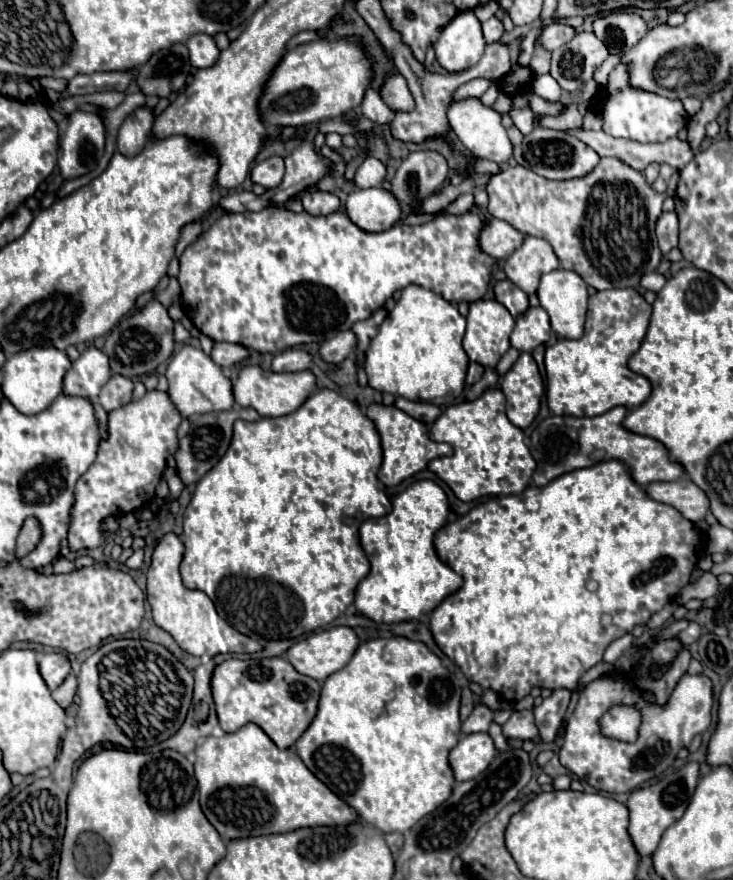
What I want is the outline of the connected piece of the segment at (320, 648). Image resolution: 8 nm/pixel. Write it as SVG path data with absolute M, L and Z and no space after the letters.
M330 627L330 629L320 629L314 631L310 635L306 635L304 639L300 639L298 643L294 643L288 651L286 651L286 659L294 665L294 669L298 669L300 673L306 673L308 677L314 677L318 683L324 683L328 675L340 671L350 657L354 655L356 647L358 647L358 637L350 627Z

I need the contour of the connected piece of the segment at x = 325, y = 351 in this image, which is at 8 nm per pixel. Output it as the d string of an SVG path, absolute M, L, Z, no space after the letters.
M342 331L320 347L320 355L328 363L342 363L356 347L358 339L352 331Z

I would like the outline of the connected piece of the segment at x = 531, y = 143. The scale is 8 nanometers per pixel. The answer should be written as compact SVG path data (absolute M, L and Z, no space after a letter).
M534 125L532 133L524 135L520 145L514 145L514 159L518 165L522 165L546 179L584 177L600 163L600 155L594 153L594 149L590 149L588 145L582 145L582 141L578 141L576 137L570 137L562 131L546 129L542 125Z

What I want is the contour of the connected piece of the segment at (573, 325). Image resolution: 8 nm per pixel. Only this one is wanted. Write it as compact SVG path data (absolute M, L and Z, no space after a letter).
M554 269L550 273L544 273L540 277L538 299L540 299L540 305L548 311L550 325L552 325L552 331L556 335L566 337L566 339L582 337L582 333L584 333L584 315L586 315L586 307L588 307L588 291L586 291L586 283L574 271Z

